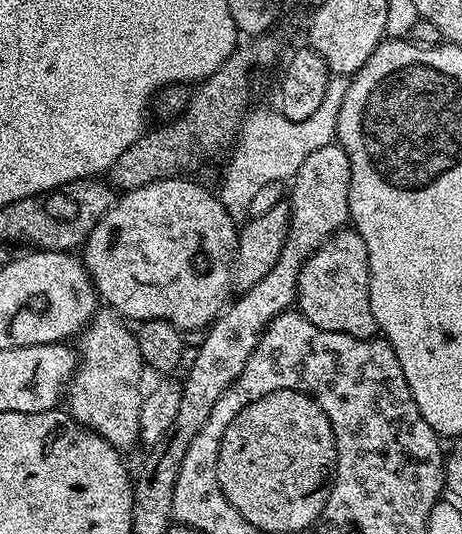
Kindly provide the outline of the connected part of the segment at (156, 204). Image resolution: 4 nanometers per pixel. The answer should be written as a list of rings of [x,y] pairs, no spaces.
[[[179,176],[176,178],[157,178],[152,184],[144,184],[135,190],[127,190],[115,201],[112,208],[108,208],[108,212],[96,224],[96,228],[92,228],[92,232],[86,238],[86,245],[81,247],[80,257],[86,270],[90,274],[90,278],[94,281],[94,288],[98,291],[98,297],[103,303],[106,302],[111,311],[115,315],[121,316],[123,319],[131,320],[135,318],[135,323],[154,322],[156,320],[169,319],[170,323],[176,327],[178,331],[187,332],[187,330],[205,331],[210,323],[222,313],[227,305],[228,299],[231,297],[232,291],[232,275],[234,272],[234,254],[238,251],[238,232],[239,227],[234,223],[232,218],[228,216],[228,212],[224,208],[221,197],[217,193],[214,194],[210,190],[205,190],[198,182],[189,182],[189,177]]]

